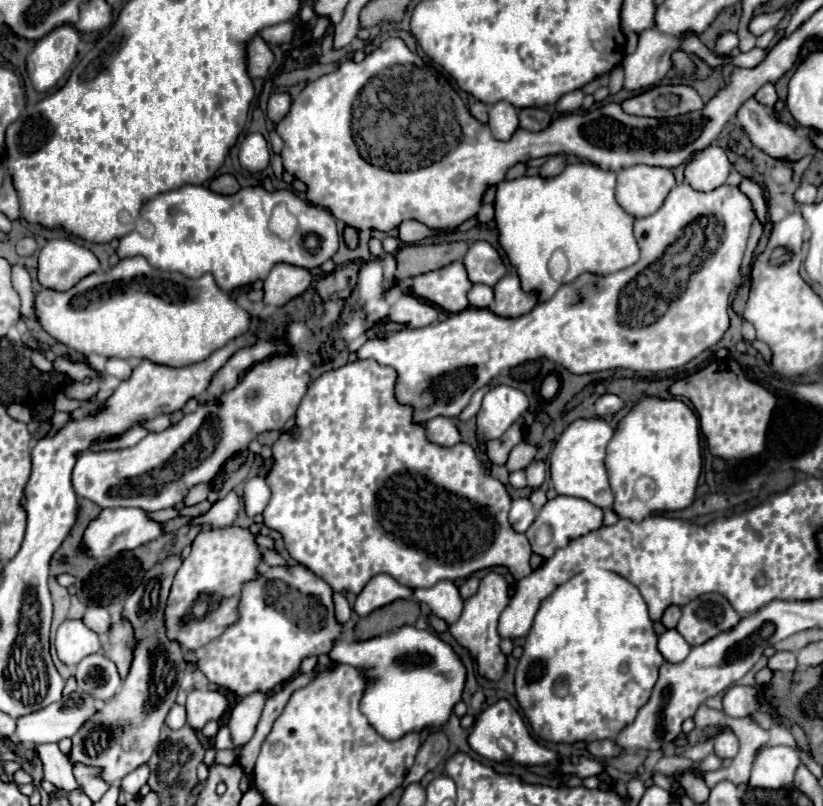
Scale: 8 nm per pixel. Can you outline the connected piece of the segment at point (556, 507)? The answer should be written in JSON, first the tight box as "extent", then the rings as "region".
{"extent":[526,496,602,558],"region":[[[556,496],[554,500],[548,500],[536,520],[526,530],[526,536],[530,540],[530,546],[536,554],[544,558],[552,558],[558,548],[564,548],[570,540],[580,538],[592,530],[598,530],[602,526],[602,508],[594,506],[588,500],[572,498],[572,496]]]}

